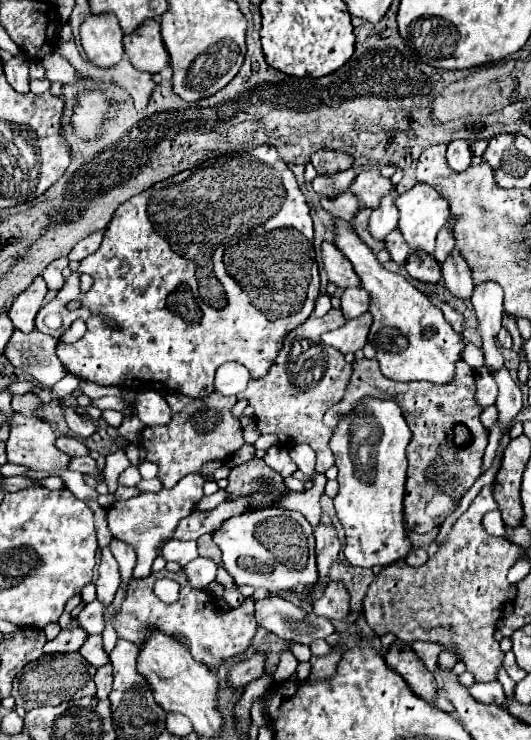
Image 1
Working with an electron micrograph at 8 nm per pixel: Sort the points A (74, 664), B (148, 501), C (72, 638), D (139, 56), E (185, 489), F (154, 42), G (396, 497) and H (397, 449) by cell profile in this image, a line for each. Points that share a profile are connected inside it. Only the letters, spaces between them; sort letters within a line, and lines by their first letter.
A
B E
C
D F
G H

